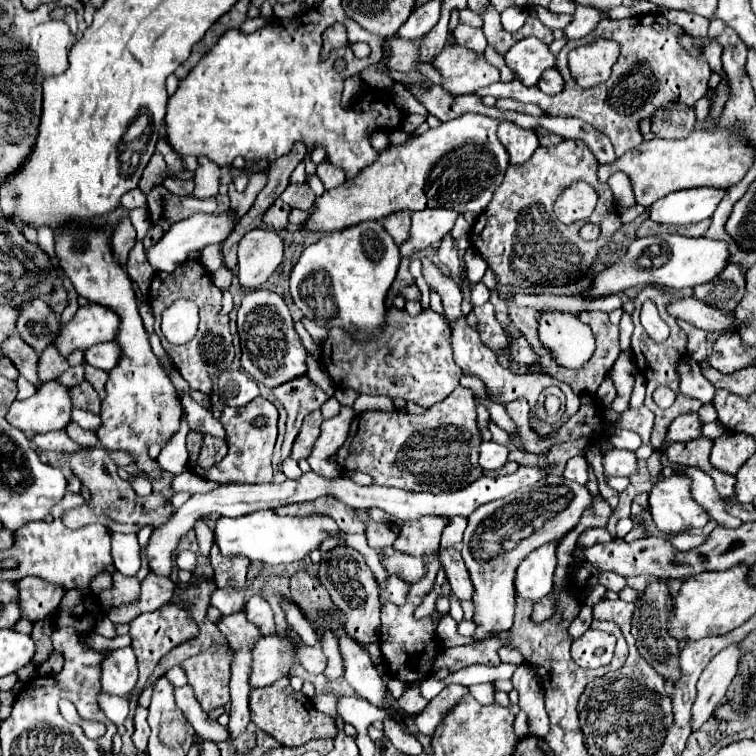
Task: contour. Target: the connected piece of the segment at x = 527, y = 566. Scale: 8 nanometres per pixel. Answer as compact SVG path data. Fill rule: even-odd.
M558 542L542 544L532 550L516 572L516 592L528 600L540 600L550 594L554 586L554 572L558 566L556 558Z

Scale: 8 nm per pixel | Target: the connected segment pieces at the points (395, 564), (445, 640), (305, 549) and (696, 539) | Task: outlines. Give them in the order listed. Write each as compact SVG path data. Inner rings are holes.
M392 548L384 550L384 556L386 556L386 570L394 576L404 578L406 582L416 582L426 572L426 564L420 558L412 558L408 554L396 554Z
M444 616L444 618L442 618L442 622L440 622L438 628L436 628L436 636L438 636L438 640L442 642L444 648L466 646L466 644L474 644L474 642L476 642L474 638L464 638L464 636L460 636L458 630L456 630L454 620L452 620L450 616Z
M260 510L244 514L238 518L218 518L214 528L214 540L224 556L244 554L250 560L262 560L270 566L290 564L310 556L312 550L318 550L326 538L338 536L340 528L334 518L324 514L310 516L280 516L274 510Z
M676 534L676 536L672 536L670 538L670 544L674 546L674 548L678 548L678 550L690 550L690 548L696 548L696 544L700 544L700 542L704 542L704 538L702 536L690 536L690 534Z

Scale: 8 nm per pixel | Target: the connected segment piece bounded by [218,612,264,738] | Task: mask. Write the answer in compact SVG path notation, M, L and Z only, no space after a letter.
M244 612L222 616L218 622L220 632L228 638L230 650L232 650L232 676L230 676L230 724L228 730L232 738L236 738L240 732L244 732L246 724L250 722L250 708L248 708L248 698L250 698L250 672L252 672L252 650L256 642L264 636L260 634L260 628L252 622L246 620Z

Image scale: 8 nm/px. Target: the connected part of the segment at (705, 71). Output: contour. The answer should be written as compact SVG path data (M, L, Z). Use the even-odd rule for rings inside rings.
M662 12L652 14L638 14L624 20L602 20L594 34L580 40L570 40L558 54L556 70L566 80L566 86L562 94L546 96L536 86L528 88L520 84L518 80L510 82L495 82L481 88L475 94L478 97L485 96L510 96L520 102L532 102L538 104L546 114L550 116L564 116L564 118L580 118L606 134L616 150L616 156L626 154L628 150L634 150L642 142L642 134L638 132L638 122L642 118L650 118L654 110L666 106L668 102L680 100L688 106L694 106L706 92L708 92L708 78L712 74L708 60L704 56L704 38L694 38L694 46L700 50L700 56L694 58L682 44L680 38L686 34L684 28L664 18ZM594 38L608 38L620 44L620 56L616 64L612 66L612 76L594 88L582 88L576 84L576 80L570 74L568 68L568 52L592 42Z

